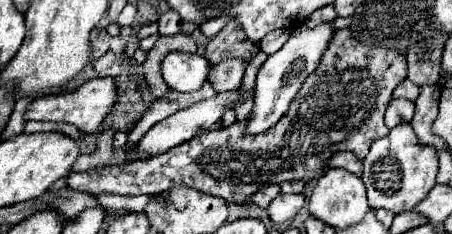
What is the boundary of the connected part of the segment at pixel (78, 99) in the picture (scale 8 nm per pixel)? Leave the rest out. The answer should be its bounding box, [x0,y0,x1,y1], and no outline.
[25,77,119,133]

